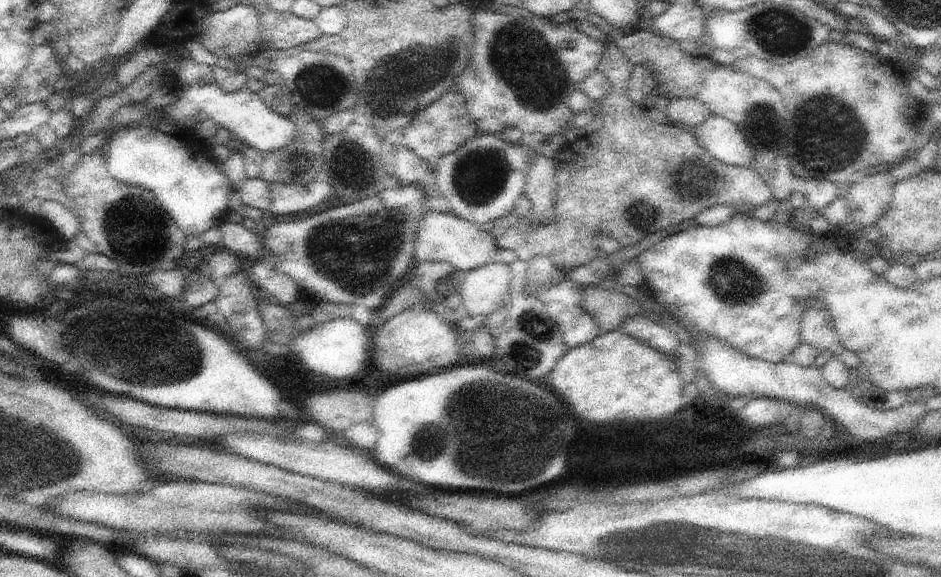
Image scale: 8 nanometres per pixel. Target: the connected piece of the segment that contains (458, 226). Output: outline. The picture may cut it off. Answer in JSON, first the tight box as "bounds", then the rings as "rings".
{"bounds":[413,212,497,272],"rings":[[[427,212],[425,218],[419,222],[419,232],[417,232],[417,244],[415,244],[415,252],[413,258],[417,264],[421,262],[447,262],[449,266],[453,266],[459,272],[473,272],[489,262],[495,260],[497,254],[497,244],[491,232],[483,232],[479,230],[479,226],[465,222],[457,216],[449,214],[437,214],[437,212]]]}

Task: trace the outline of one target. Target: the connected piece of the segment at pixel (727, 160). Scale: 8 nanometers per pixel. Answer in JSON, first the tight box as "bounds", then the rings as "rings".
{"bounds":[695,116,753,168],"rings":[[[709,116],[695,130],[701,146],[719,162],[737,168],[753,168],[753,152],[745,142],[743,132],[721,116]]]}

